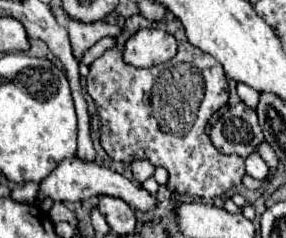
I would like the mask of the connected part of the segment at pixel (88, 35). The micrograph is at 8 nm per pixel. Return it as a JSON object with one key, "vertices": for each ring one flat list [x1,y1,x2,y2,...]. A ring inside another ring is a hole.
{"vertices":[[70,19,68,23,68,33,70,33,70,41,72,41,72,51,74,57,80,59,84,55,86,49,90,49,96,41,100,41,106,35,120,35,120,27,110,25,106,21,96,21,96,23,82,23,76,19]]}

